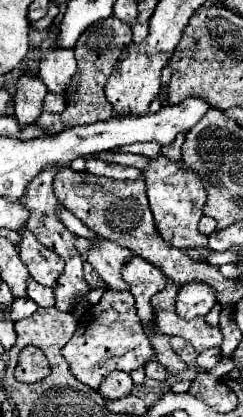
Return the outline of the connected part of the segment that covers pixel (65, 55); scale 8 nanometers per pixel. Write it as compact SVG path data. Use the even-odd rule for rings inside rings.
M54 23L50 27L48 39L44 39L42 43L42 59L40 59L38 77L44 81L50 93L64 95L70 79L76 73L76 59L74 59L72 49L56 47L56 31L58 31L58 25Z

